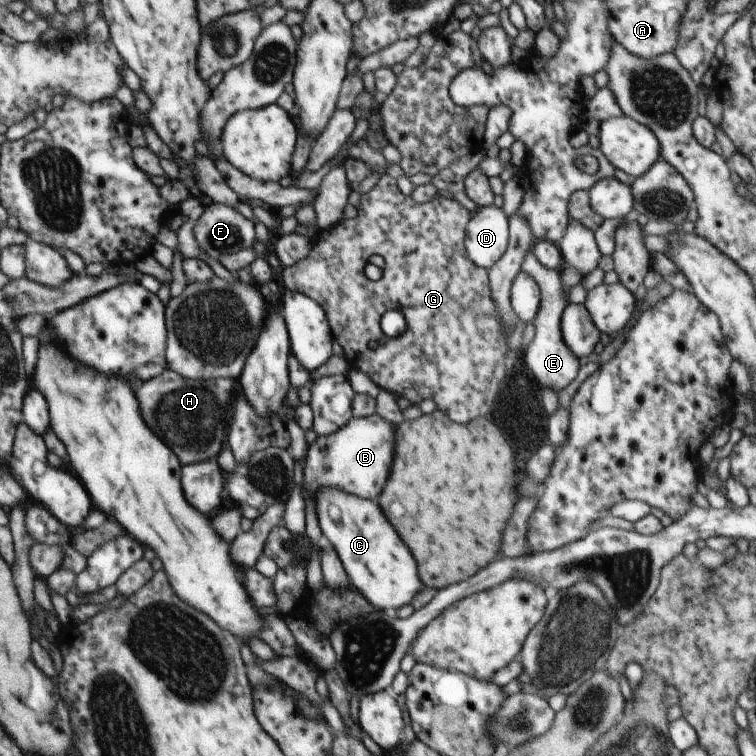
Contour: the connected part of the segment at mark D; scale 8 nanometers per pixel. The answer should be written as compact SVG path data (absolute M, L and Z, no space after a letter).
M494 204L482 207L468 221L465 233L469 259L479 267L492 268L502 258L509 243L509 220L505 209Z

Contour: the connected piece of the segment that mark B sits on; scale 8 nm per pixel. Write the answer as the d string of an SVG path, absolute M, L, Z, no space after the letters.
M375 412L367 417L350 419L331 435L317 436L309 445L303 470L304 484L311 491L314 501L317 490L322 487L338 487L363 499L378 500L394 458L394 434L396 428Z

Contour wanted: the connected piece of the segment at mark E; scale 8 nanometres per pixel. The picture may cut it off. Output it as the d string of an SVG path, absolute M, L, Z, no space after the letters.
M532 249L526 253L522 271L529 274L537 283L541 292L541 303L536 318L533 320L535 335L532 342L524 352L524 362L532 370L539 384L550 388L558 393L562 388L566 388L574 378L578 376L581 362L579 358L570 350L563 339L561 333L561 316L568 302L568 297L562 289L561 274L557 269L549 269L540 264L533 255Z

